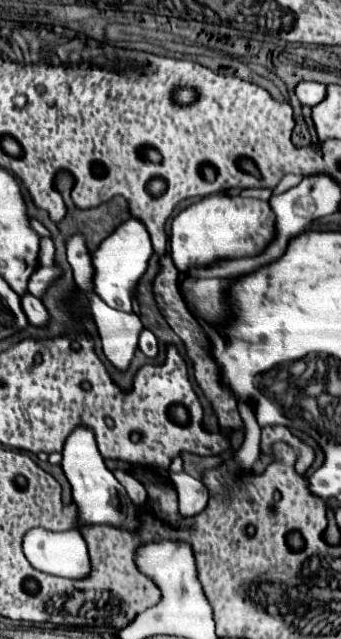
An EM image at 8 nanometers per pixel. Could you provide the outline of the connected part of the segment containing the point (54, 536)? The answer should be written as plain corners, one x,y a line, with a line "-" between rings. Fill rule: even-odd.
74,527
72,531
64,531
64,533
32,529
24,537
24,555
28,557
32,567
44,573
50,573
50,575
60,575
68,579
86,579
92,571
92,563
88,557
88,545
80,533
80,527

